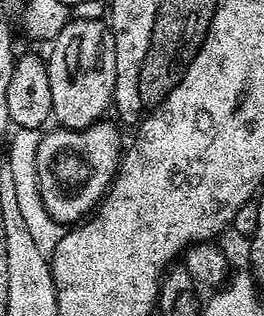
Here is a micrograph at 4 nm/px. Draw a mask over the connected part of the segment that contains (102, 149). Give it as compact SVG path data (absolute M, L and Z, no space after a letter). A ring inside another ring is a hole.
M100 122L91 125L95 136L83 136L79 132L79 138L73 138L72 129L59 126L56 127L56 132L46 133L42 137L43 156L37 156L37 170L41 170L41 182L43 182L41 187L39 187L39 192L45 192L45 194L39 194L37 200L40 205L43 205L42 211L46 215L51 216L54 220L58 220L64 226L71 226L76 222L82 221L102 201L107 189L111 186L111 181L115 179L121 159L121 144L119 148L118 132L120 129L114 123L111 123L112 125L107 123ZM81 150L85 150L87 158L93 164L93 174L89 178L89 186L83 188L83 192L79 192L73 198L63 198L61 194L55 192L55 188L57 188L57 184L55 184L55 180L57 180L55 178L55 170L57 170L57 166L61 166L61 162L75 164L77 158L79 158L77 154ZM43 160L47 160L47 164L51 164L51 168L43 168Z

